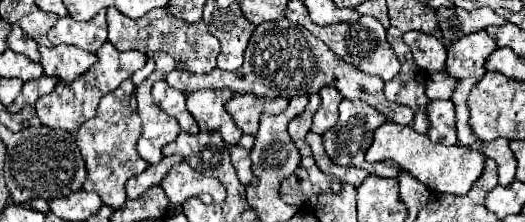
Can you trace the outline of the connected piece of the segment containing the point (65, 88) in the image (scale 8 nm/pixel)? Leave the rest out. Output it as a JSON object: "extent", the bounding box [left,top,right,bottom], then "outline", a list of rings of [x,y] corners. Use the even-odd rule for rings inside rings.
{"extent":[35,42,147,134],"outline":[[[105,42],[99,50],[97,50],[97,62],[93,64],[91,70],[87,70],[85,74],[81,74],[79,78],[75,78],[71,84],[57,84],[53,88],[51,94],[47,96],[41,96],[35,104],[35,110],[37,110],[37,116],[41,118],[41,122],[49,128],[61,128],[61,130],[67,130],[71,134],[75,134],[81,124],[85,124],[87,120],[91,120],[91,116],[95,116],[95,108],[99,104],[99,100],[113,92],[121,82],[129,80],[131,74],[139,68],[145,66],[147,62],[147,56],[143,52],[135,52],[135,50],[127,50],[127,52],[121,52],[117,50],[113,44]]]}

